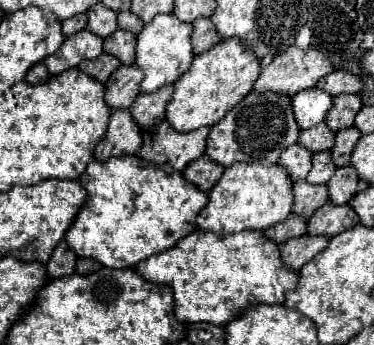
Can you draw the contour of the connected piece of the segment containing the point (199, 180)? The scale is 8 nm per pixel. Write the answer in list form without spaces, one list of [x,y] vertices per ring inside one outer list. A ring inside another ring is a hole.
[[[203,155],[203,157],[195,159],[193,163],[189,163],[181,175],[183,175],[189,183],[195,183],[195,187],[199,187],[201,191],[207,193],[207,191],[213,187],[213,183],[219,181],[221,173],[223,173],[223,167],[217,165],[217,163],[213,163],[211,159],[207,159],[207,157]]]

